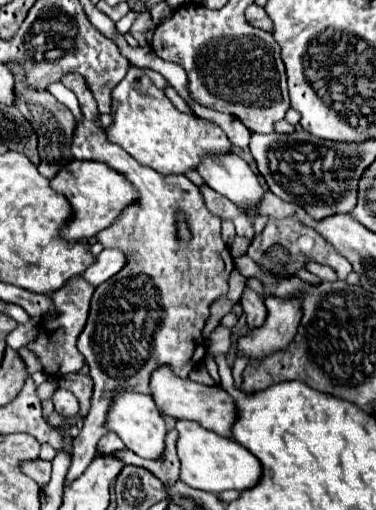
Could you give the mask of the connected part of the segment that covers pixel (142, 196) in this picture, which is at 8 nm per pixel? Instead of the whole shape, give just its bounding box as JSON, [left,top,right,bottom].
[62,73,234,485]

